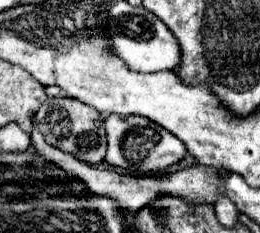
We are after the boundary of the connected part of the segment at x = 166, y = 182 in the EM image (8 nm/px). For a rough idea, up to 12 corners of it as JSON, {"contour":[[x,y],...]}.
{"contour":[[45,144],[33,150],[135,214],[159,196],[215,204],[219,172],[191,166],[163,176],[121,176]]}

